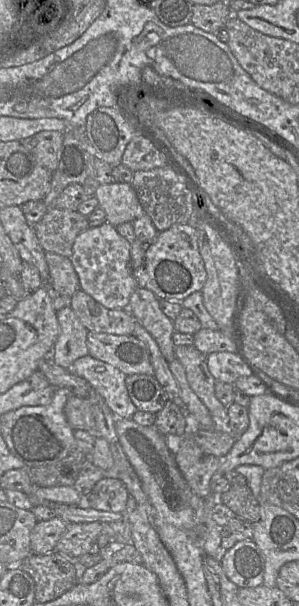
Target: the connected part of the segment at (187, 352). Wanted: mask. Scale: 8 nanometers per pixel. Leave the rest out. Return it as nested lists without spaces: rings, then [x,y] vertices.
[[[194,345],[175,346],[174,354],[185,368],[191,389],[208,408],[213,419],[224,424],[228,417],[227,407],[215,395],[216,380],[208,369],[208,355]]]

